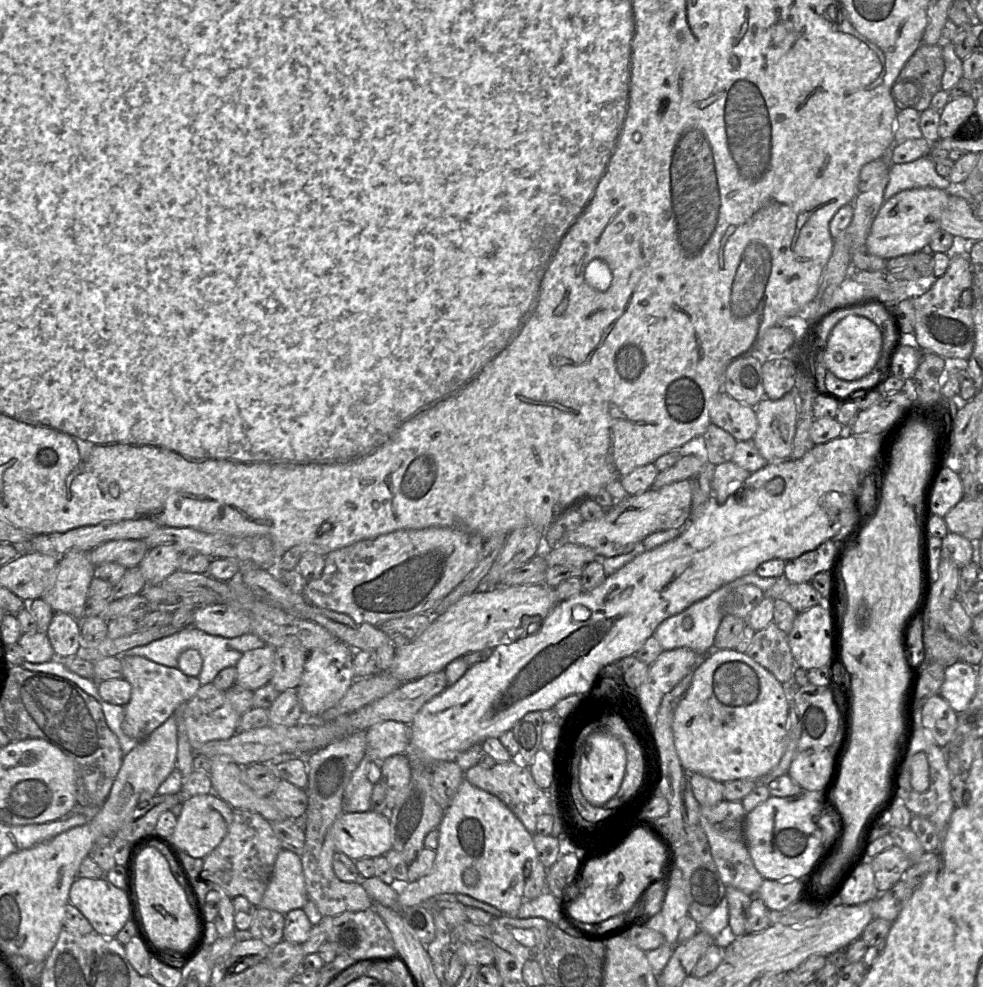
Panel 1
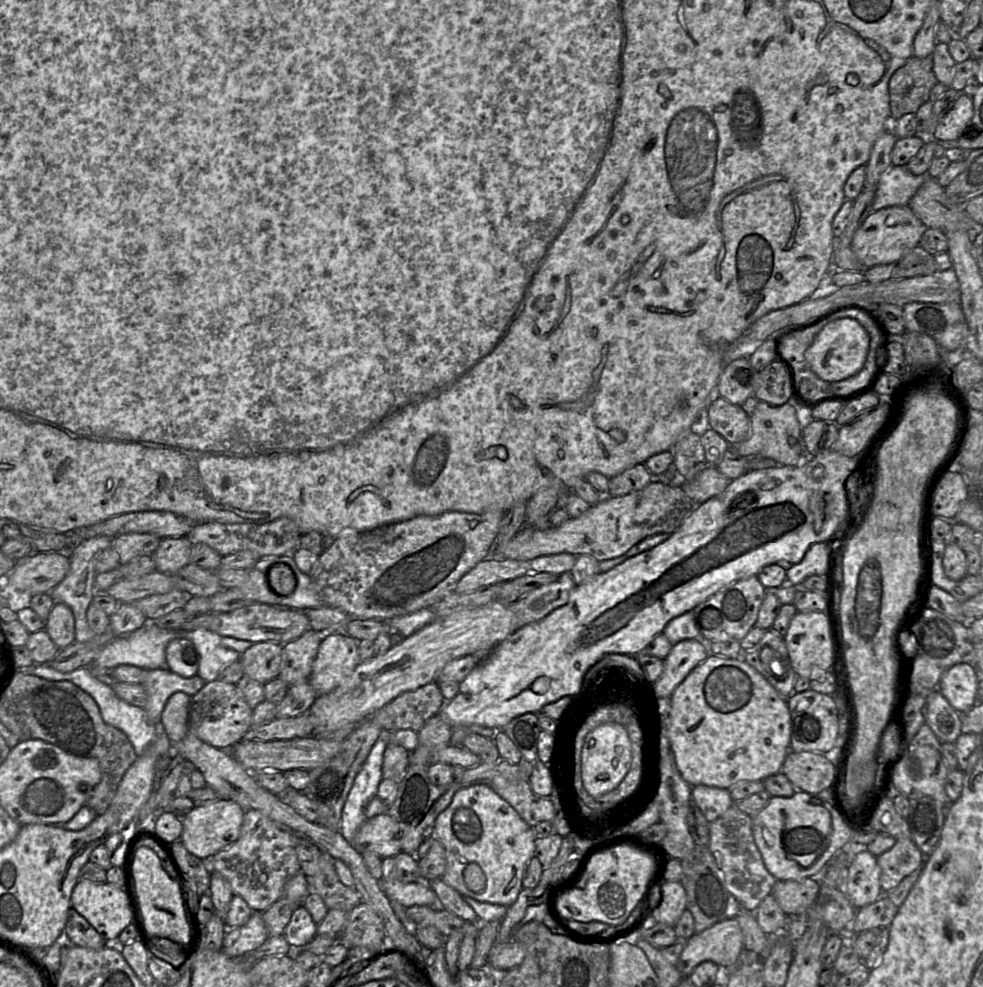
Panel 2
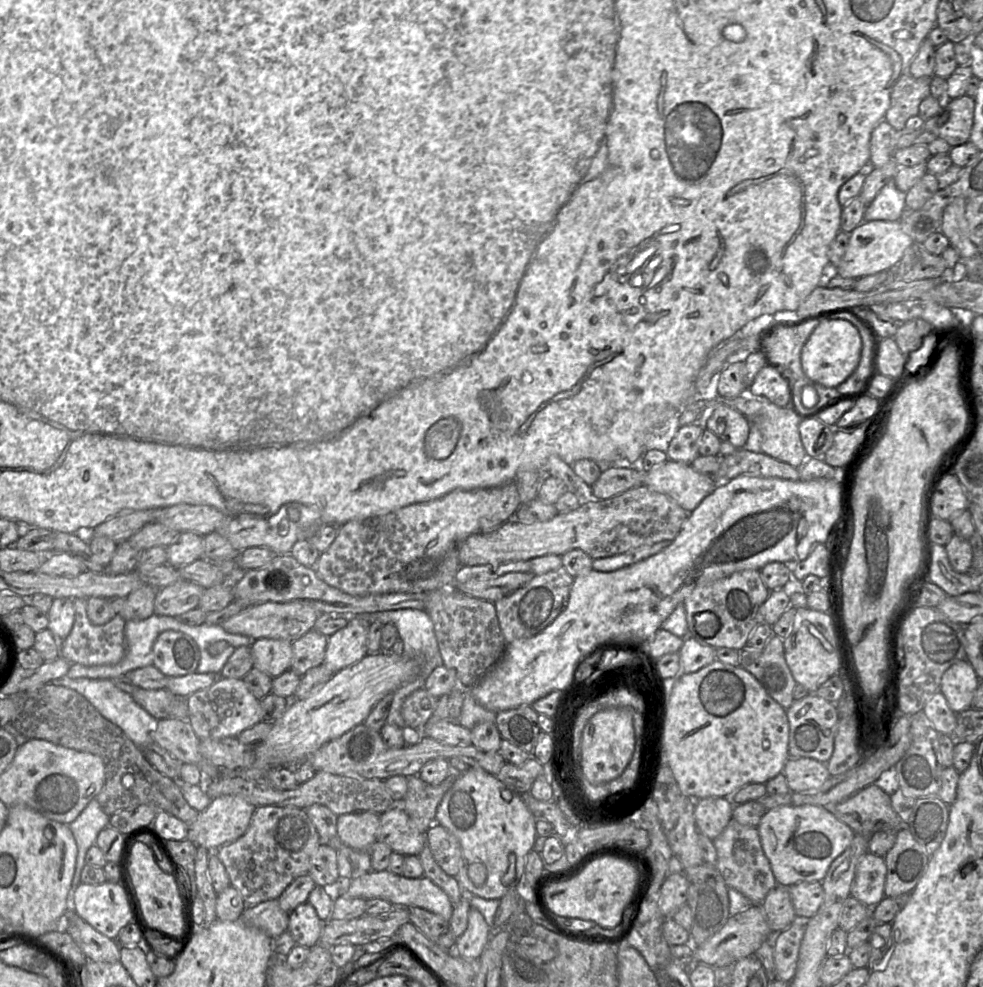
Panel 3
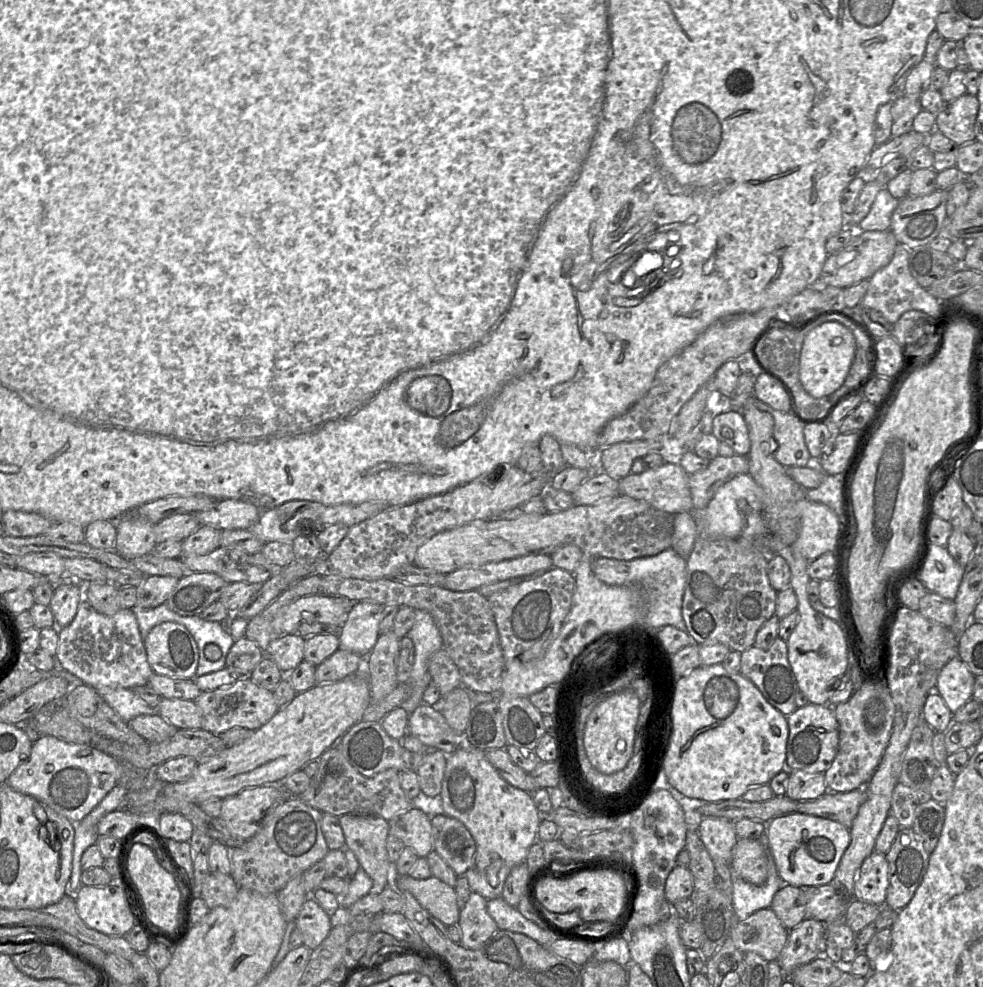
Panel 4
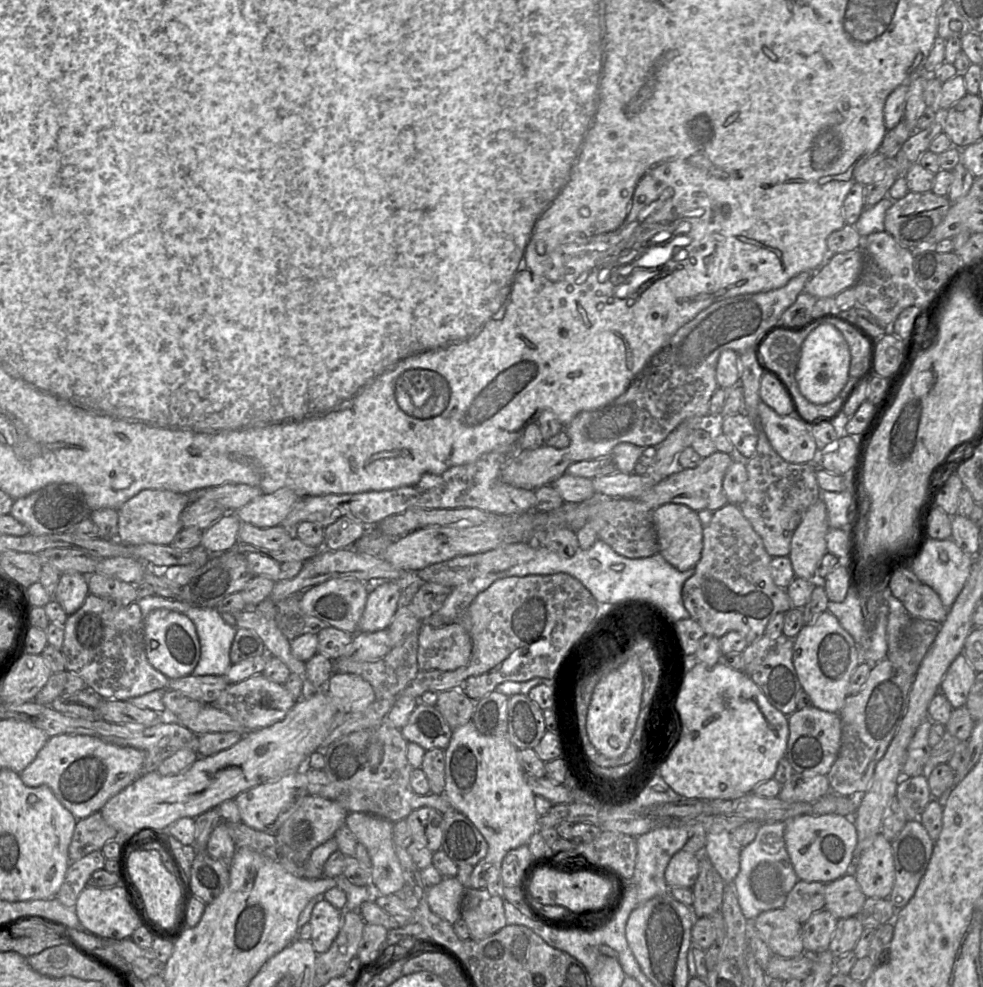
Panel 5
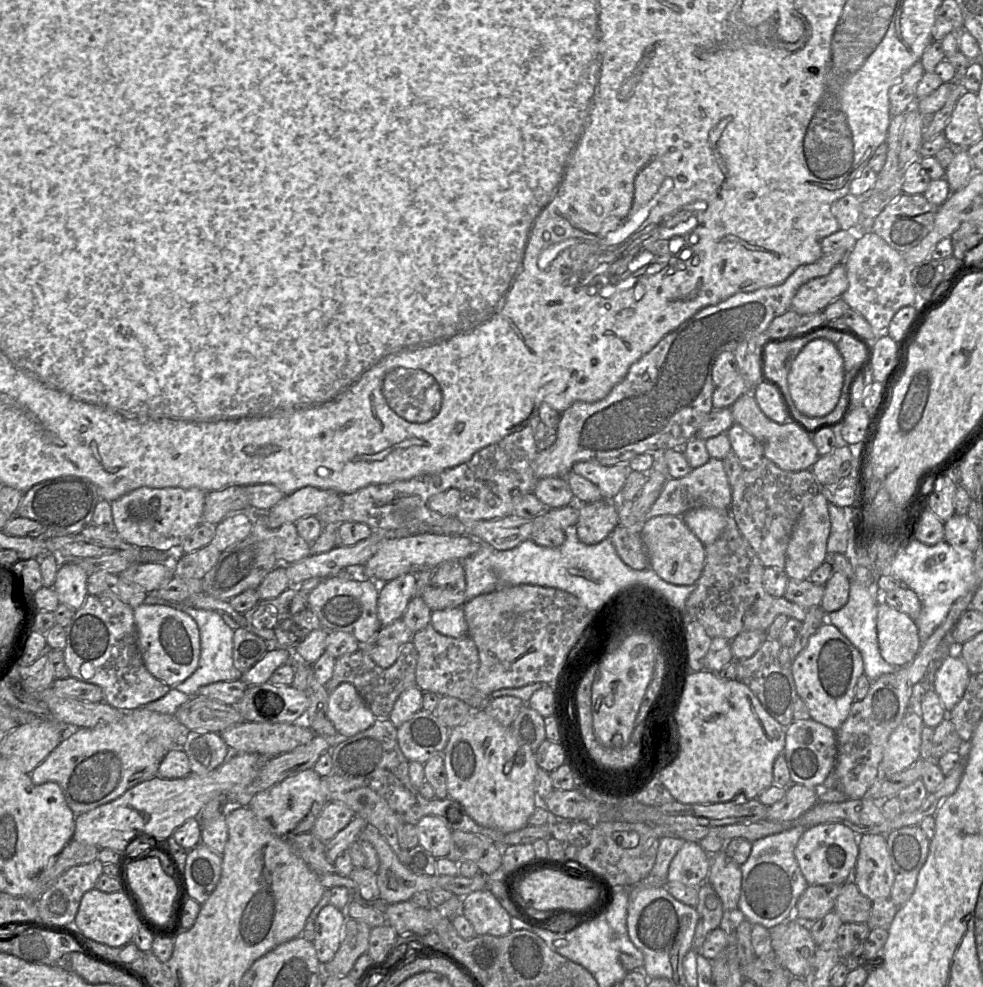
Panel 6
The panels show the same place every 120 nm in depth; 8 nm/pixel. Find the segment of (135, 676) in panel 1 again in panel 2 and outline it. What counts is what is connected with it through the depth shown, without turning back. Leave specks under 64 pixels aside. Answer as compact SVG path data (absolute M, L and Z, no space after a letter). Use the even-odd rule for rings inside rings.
M169 669L147 670L142 685L147 693L147 702L143 709L148 720L160 726L162 712L172 694L183 692L192 697L205 683L198 674L185 678Z

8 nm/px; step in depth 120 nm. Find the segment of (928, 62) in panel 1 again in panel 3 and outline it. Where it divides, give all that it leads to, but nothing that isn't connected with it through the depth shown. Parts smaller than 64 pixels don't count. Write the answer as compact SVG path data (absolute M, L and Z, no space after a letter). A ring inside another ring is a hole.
M904 73L895 82L885 120L896 131L902 132L906 121L919 114L920 103L931 95L931 79L930 76L915 78L909 73Z

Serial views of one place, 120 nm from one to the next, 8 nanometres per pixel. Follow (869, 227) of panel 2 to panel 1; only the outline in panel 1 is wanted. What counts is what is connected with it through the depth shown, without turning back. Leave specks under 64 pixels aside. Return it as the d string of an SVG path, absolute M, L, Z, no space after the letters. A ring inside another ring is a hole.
M924 187L903 190L884 201L867 236L866 249L886 260L927 250L932 236L940 229L940 218L949 197L946 190Z

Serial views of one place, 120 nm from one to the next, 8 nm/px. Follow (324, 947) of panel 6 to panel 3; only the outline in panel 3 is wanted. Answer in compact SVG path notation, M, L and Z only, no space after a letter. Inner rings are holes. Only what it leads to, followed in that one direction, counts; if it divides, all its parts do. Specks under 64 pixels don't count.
M305 902L289 913L287 930L296 945L313 948L319 942L324 924L315 908L309 902Z

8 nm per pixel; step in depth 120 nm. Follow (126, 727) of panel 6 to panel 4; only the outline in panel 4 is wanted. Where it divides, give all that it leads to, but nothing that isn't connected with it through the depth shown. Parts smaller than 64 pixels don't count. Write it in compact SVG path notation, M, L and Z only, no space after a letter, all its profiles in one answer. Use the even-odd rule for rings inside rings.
M41 735L33 742L28 759L14 770L5 784L17 792L36 798L77 824L120 782L120 778L121 764L114 757L86 744L67 743L53 736Z

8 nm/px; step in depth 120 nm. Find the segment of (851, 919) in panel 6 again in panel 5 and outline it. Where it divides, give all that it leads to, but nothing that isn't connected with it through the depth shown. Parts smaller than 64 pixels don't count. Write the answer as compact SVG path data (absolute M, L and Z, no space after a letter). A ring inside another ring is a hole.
M853 873L825 884L825 909L835 918L855 917L860 912L867 897Z

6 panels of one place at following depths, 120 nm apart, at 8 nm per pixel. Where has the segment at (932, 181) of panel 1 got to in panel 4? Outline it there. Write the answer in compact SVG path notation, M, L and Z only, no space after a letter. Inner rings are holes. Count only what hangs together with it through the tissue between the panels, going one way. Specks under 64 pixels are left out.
M883 187L877 194L871 209L867 216L857 225L857 227L852 227L856 231L887 231L890 230L891 217L898 206L900 200L893 197L886 187Z

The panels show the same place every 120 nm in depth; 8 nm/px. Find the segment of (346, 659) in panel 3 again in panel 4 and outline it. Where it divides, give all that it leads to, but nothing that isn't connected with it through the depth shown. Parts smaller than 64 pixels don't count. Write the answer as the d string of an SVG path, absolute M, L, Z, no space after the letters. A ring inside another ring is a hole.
M371 601L353 604L346 622L337 631L340 649L366 657L379 636L384 606Z

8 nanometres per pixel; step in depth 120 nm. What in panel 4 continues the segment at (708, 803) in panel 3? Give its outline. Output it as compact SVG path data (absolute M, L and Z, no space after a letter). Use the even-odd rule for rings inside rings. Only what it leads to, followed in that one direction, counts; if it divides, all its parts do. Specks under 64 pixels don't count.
M716 817L703 818L698 823L698 834L713 861L727 861L730 865L732 850L738 841L732 821Z

